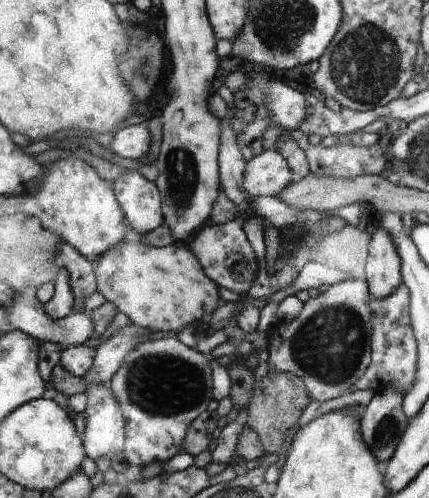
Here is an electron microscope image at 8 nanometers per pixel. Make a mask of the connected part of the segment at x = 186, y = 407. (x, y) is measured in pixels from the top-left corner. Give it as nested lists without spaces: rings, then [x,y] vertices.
[[[177,338],[136,343],[120,371],[110,381],[127,420],[124,458],[128,465],[146,467],[154,461],[165,464],[183,452],[187,428],[211,401],[211,369],[206,355],[185,347]]]

